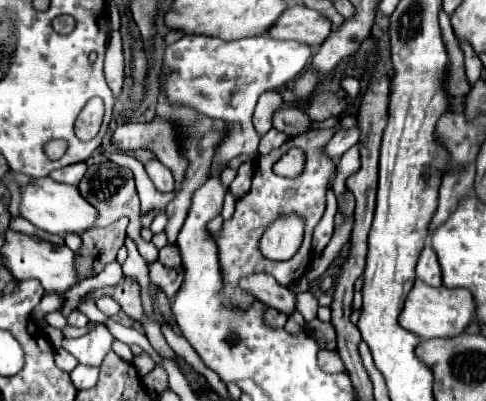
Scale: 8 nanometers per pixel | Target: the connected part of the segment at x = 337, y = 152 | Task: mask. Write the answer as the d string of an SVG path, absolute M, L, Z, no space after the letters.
M359 124L357 126L353 126L353 128L349 128L349 130L339 130L333 138L331 138L331 142L327 144L327 154L333 158L333 160L339 160L341 156L343 156L343 152L347 152L353 144L357 144L359 142L359 136L361 136L361 130L359 130Z

